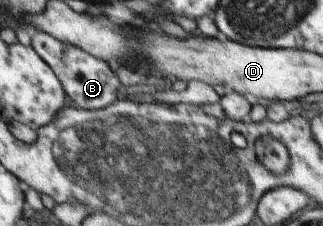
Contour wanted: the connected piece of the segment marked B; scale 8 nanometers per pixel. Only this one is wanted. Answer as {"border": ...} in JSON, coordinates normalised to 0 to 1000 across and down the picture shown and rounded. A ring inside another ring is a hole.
{"border":[[[124,133],[105,164],[105,212],[167,301],[207,420],[238,456],[245,482],[319,482],[378,429],[378,416],[362,416],[368,407],[368,345],[356,319],[316,261],[257,212],[192,186],[170,159]]]}

